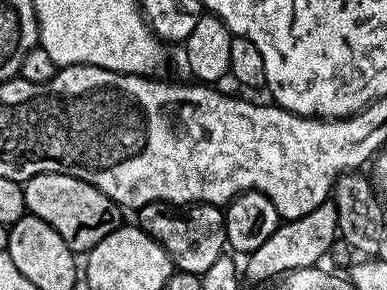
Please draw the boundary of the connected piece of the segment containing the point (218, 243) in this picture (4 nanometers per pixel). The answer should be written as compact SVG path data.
M166 201L147 203L141 209L136 210L135 223L173 261L174 270L183 273L200 274L207 271L226 252L227 242L225 240L225 210L219 205L169 205Z

